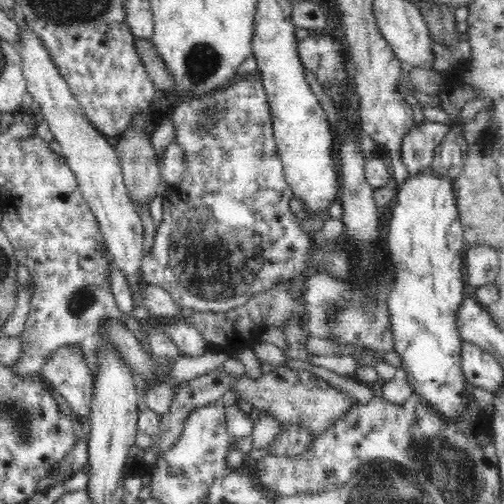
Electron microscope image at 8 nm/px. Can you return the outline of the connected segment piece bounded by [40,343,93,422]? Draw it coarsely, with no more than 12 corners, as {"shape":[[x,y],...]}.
{"shape":[[80,343],[51,352],[40,372],[89,422],[93,380]]}

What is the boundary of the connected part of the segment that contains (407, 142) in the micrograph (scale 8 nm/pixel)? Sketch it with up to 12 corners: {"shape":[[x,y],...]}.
{"shape":[[422,121],[402,137],[410,175],[431,169],[449,125]]}

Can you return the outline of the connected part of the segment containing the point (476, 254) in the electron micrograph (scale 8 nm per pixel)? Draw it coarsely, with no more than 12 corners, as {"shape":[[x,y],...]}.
{"shape":[[466,246],[466,284],[495,283],[500,261],[495,248]]}

